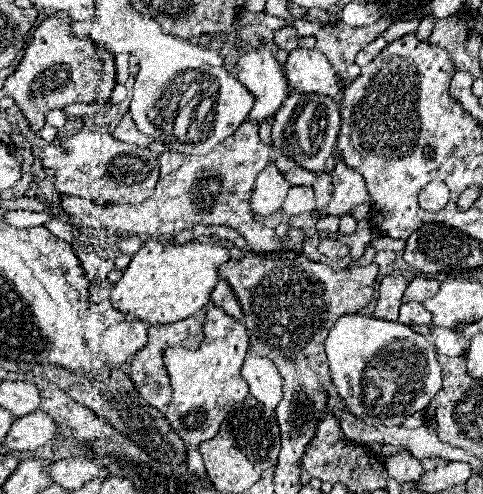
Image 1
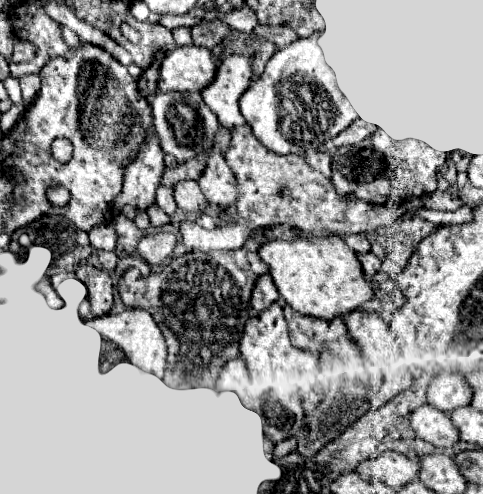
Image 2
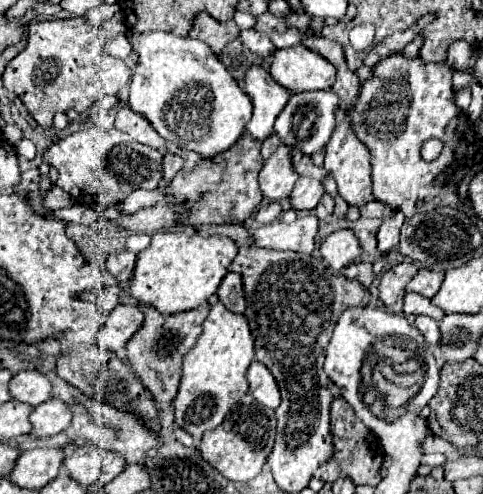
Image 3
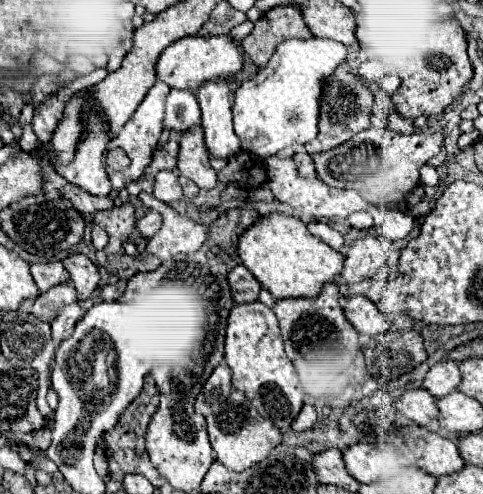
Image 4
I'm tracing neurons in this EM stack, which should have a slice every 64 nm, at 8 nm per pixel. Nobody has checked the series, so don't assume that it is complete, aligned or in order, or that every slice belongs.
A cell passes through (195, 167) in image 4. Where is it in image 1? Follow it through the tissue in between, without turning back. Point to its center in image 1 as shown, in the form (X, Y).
(269, 193)

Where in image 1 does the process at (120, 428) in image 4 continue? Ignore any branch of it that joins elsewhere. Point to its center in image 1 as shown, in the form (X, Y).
(332, 458)

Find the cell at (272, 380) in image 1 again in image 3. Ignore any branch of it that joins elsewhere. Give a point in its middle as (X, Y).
(263, 387)

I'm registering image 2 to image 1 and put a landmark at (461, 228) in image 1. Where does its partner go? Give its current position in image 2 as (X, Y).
(30, 227)

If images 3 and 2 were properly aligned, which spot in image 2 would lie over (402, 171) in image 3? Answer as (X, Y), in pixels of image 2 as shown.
(89, 170)

